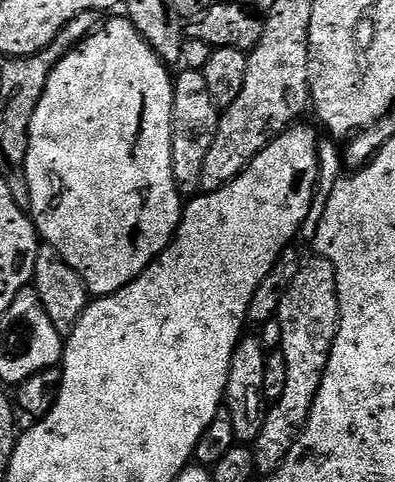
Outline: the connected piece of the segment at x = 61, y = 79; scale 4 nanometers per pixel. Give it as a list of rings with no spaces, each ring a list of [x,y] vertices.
[[[125,18],[119,20],[105,21],[104,26],[99,27],[97,32],[93,32],[87,40],[82,41],[78,47],[73,48],[64,59],[58,63],[52,70],[52,74],[46,83],[44,94],[40,98],[40,102],[36,106],[36,110],[32,114],[32,122],[30,123],[30,137],[28,138],[28,150],[26,151],[26,181],[28,182],[28,190],[30,191],[30,207],[28,215],[34,221],[34,227],[38,229],[38,235],[49,247],[56,250],[56,254],[60,254],[60,258],[64,258],[64,262],[68,262],[68,266],[72,266],[72,270],[76,270],[76,274],[80,274],[80,278],[84,282],[87,293],[91,297],[111,296],[116,294],[116,290],[120,290],[124,286],[128,286],[134,281],[145,268],[155,260],[161,252],[164,251],[174,238],[174,233],[178,231],[178,223],[182,221],[182,209],[184,207],[183,197],[178,194],[178,187],[174,181],[172,174],[172,102],[174,101],[174,80],[172,79],[171,69],[163,64],[159,56],[148,46],[148,42],[144,42],[144,38],[134,29],[132,22]]]

